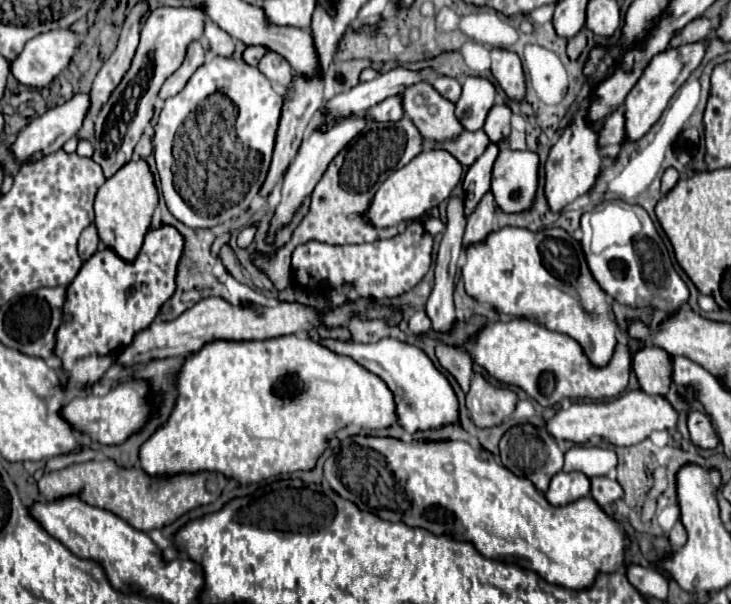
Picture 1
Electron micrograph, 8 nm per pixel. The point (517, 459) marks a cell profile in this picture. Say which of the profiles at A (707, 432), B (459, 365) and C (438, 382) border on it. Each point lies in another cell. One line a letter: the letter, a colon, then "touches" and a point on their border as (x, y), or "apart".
A: apart
B: apart
C: apart

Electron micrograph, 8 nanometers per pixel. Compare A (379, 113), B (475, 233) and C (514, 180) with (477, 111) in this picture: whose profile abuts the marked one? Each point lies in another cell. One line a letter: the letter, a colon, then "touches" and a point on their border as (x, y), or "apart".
A: apart
B: apart
C: apart

